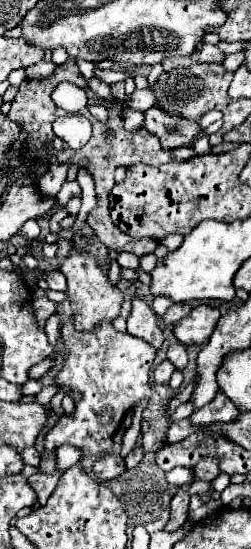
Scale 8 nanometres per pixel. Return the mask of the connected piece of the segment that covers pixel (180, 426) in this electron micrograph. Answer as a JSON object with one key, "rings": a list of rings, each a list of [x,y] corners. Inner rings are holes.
{"rings":[[[180,420],[180,422],[174,422],[174,424],[170,424],[168,434],[166,434],[168,444],[176,444],[176,442],[180,442],[180,440],[188,438],[192,432],[198,432],[198,430],[202,430],[202,428],[194,428],[194,426],[190,424],[190,420]]]}

